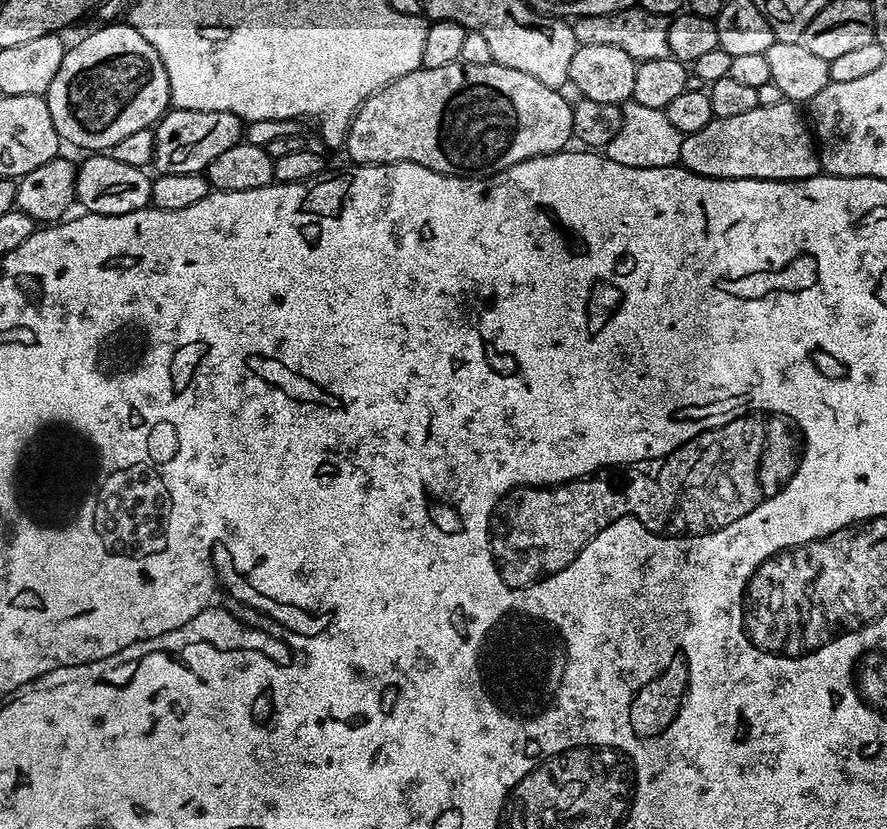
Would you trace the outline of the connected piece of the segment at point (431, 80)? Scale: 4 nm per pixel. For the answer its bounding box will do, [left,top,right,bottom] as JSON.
[343,62,573,176]

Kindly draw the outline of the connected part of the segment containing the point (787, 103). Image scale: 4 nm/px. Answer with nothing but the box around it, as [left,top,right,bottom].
[680,99,821,180]

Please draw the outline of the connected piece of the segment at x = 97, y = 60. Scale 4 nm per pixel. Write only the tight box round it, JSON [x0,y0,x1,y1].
[46,22,172,154]

